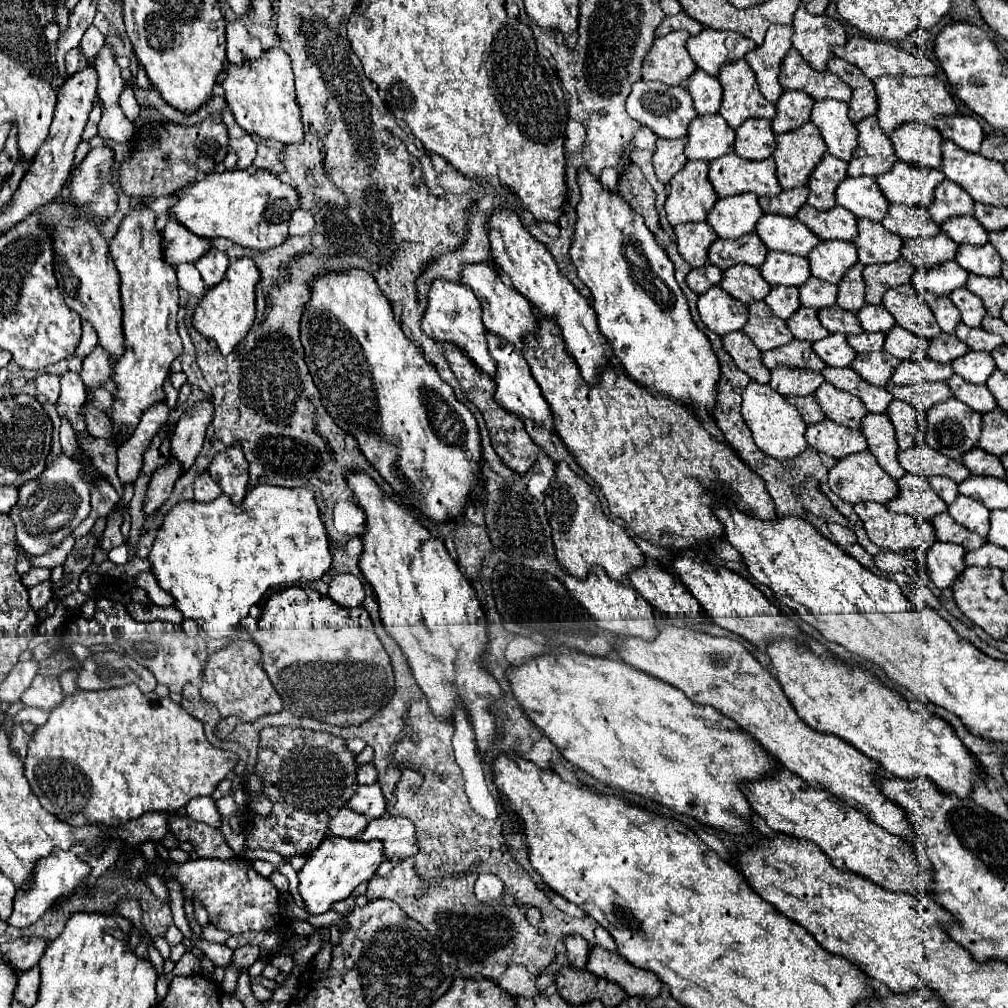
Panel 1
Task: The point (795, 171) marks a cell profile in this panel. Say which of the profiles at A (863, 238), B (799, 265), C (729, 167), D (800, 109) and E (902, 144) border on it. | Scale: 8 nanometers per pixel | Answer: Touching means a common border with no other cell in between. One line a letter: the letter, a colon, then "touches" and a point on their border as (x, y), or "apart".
A: apart
B: apart
C: touches (775, 173)
D: touches (792, 130)
E: apart

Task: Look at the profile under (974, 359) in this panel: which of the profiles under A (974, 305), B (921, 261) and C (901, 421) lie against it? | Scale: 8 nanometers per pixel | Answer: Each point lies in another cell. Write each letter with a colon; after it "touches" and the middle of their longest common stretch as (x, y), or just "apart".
A: apart
B: apart
C: apart

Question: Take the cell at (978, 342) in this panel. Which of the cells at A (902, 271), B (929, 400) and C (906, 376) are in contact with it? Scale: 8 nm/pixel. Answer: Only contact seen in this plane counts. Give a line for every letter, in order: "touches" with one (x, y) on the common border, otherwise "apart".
A: apart
B: apart
C: apart

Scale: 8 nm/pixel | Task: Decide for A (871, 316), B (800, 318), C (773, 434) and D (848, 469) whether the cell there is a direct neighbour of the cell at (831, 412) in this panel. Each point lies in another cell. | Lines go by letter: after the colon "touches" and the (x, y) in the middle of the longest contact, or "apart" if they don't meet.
A: apart
B: apart
C: apart
D: apart

